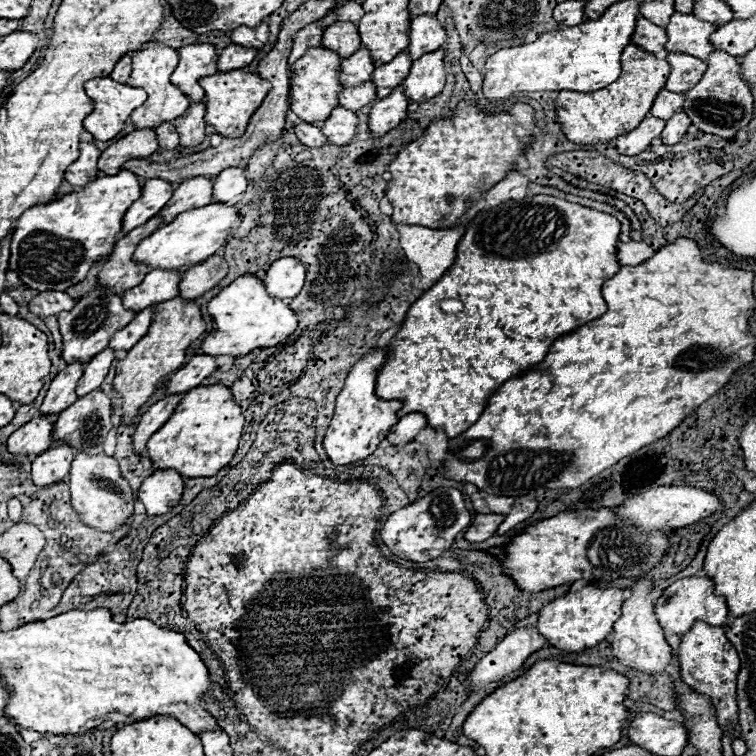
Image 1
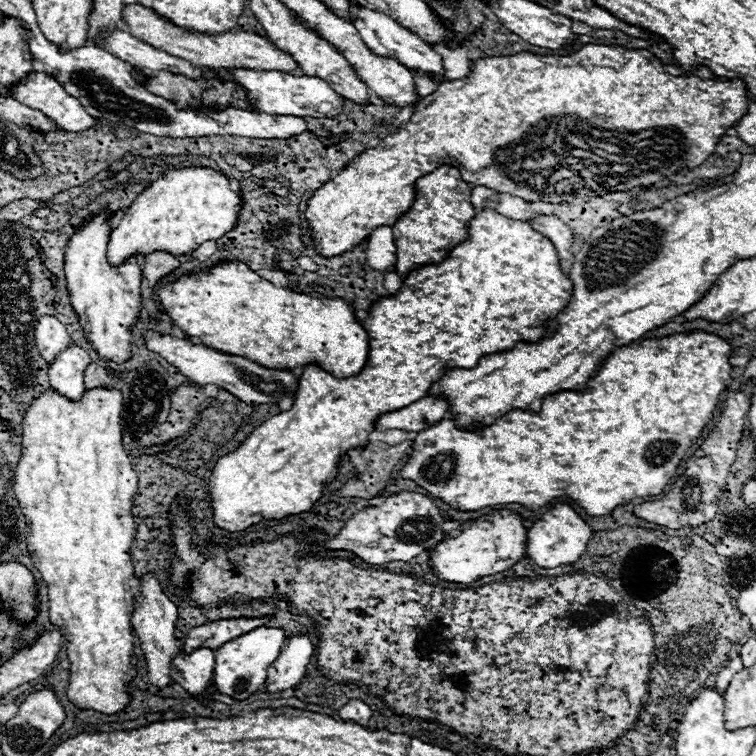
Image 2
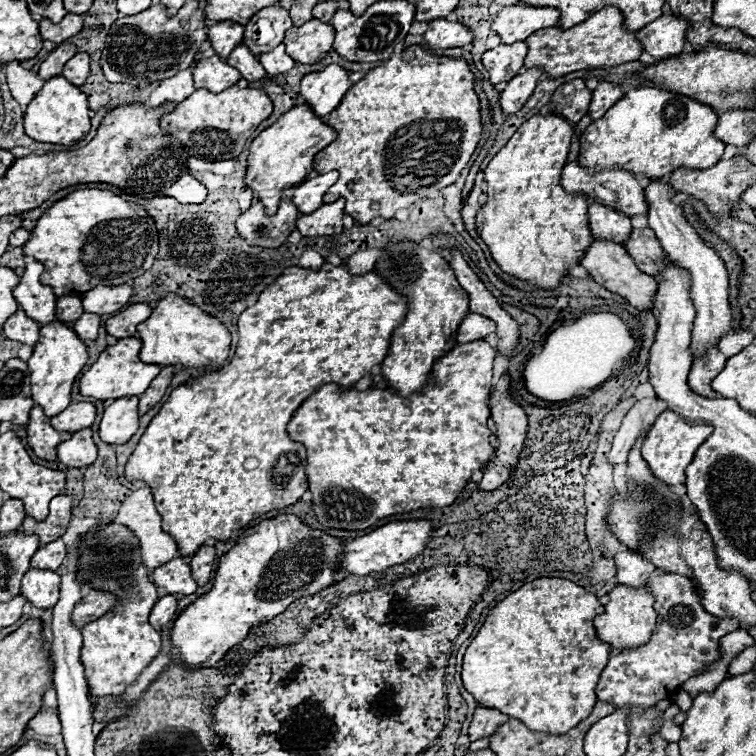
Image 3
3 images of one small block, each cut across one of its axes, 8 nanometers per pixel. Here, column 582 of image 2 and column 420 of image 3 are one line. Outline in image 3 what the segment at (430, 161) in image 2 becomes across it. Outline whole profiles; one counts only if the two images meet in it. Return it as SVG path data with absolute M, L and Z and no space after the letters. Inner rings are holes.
M408 46L404 52L394 54L386 64L372 68L346 92L340 106L328 114L326 124L336 130L338 138L314 156L314 172L340 172L336 184L324 194L324 202L330 204L344 198L344 214L352 216L358 224L368 224L374 218L390 220L396 210L408 208L430 192L452 184L474 154L482 136L474 74L466 60L436 56L422 46Z

